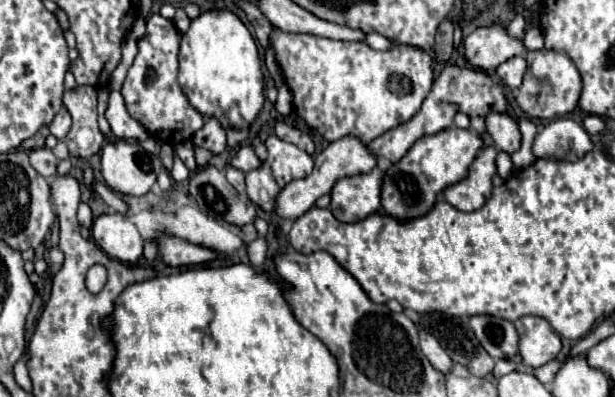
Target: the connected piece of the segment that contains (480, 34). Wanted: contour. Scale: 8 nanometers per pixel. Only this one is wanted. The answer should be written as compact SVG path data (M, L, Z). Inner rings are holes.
M501 23L479 27L465 39L467 61L483 71L497 69L497 65L501 65L503 61L525 53L527 49L523 41L511 37Z

